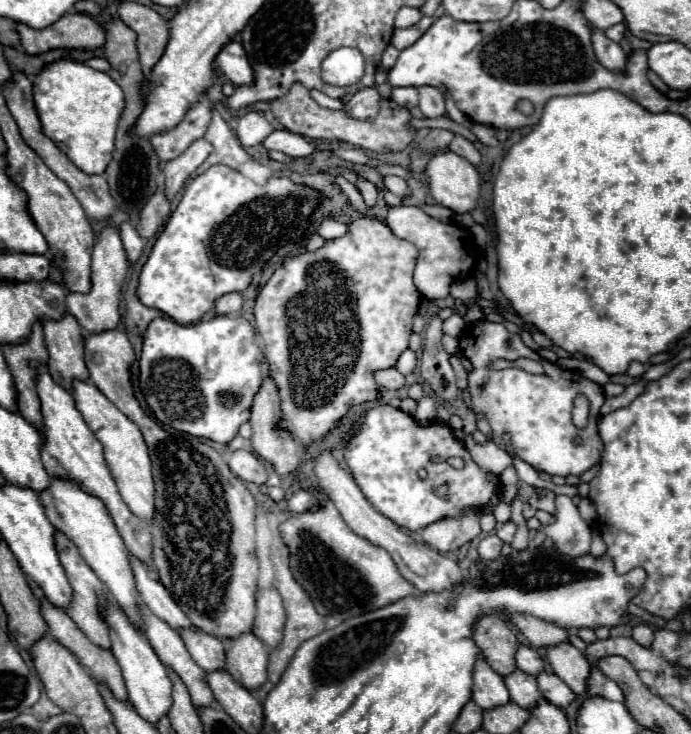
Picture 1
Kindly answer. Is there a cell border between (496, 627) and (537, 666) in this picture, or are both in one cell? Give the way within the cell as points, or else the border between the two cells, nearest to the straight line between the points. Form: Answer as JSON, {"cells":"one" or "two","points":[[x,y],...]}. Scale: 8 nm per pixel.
{"cells":"two","points":[[517,669],[515,661],[515,651],[517,651],[518,646],[523,643]]}

